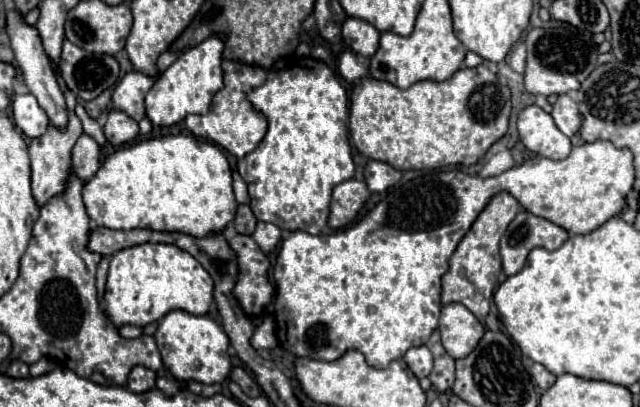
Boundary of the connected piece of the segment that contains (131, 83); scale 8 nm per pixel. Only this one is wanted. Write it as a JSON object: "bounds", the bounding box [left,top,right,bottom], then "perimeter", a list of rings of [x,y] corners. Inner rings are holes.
{"bounds":[112,72,154,120],"perimeter":[[[128,72],[116,86],[114,96],[112,96],[112,108],[122,110],[134,120],[142,120],[146,116],[144,108],[144,96],[152,88],[154,80],[148,78],[142,72]]]}

